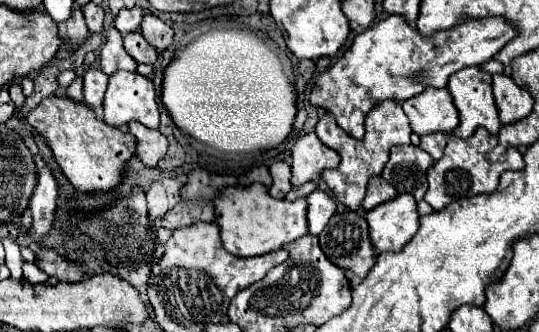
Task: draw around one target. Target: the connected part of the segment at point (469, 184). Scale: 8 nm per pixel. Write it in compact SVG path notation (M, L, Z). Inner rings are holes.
M483 127L477 129L469 139L459 139L455 135L449 135L445 155L427 171L429 189L425 193L425 201L435 209L443 209L455 199L461 197L473 197L479 193L493 193L499 185L499 177L507 169L523 169L523 159L518 148L509 147L497 163L489 163L487 153L497 145L497 139L487 133Z

